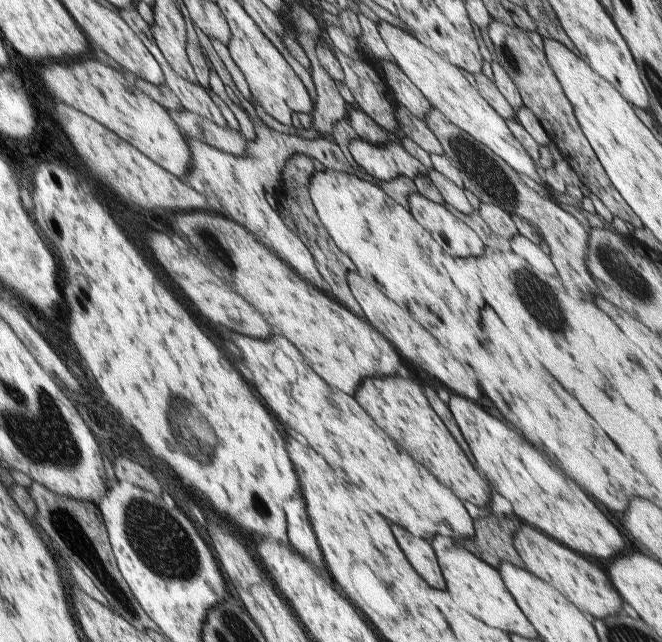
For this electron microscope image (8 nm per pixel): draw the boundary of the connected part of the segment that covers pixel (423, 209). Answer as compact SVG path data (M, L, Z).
M419 194L409 196L409 214L433 238L433 242L451 258L469 260L485 254L481 238L443 206L425 200Z

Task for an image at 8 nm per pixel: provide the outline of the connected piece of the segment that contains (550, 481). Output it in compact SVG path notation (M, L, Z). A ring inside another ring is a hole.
M451 394L447 406L467 448L473 454L475 470L483 472L489 488L511 504L513 516L521 524L539 530L543 536L559 542L583 558L609 560L625 548L617 528L595 508L595 504L573 480L569 480L551 460L547 460L543 452L535 450L501 420L489 416L477 404L461 396Z

